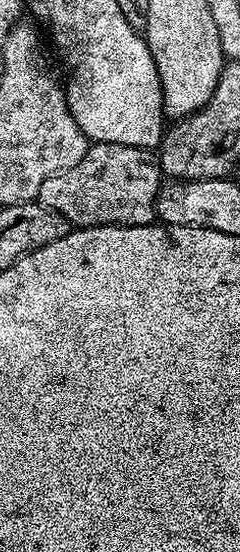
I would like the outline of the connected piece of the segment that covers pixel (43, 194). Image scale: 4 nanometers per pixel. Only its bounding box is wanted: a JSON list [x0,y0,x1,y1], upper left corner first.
[37,141,160,227]

